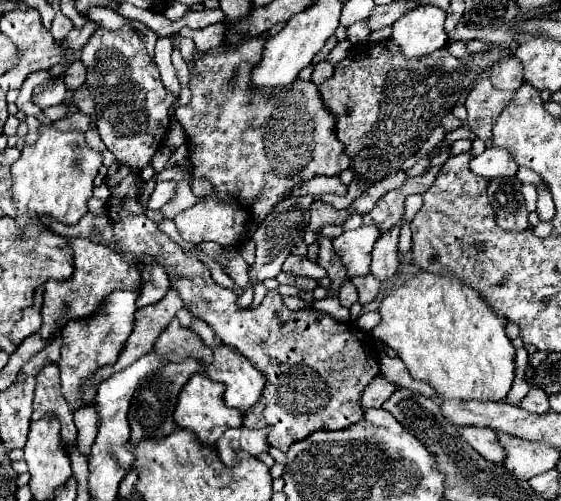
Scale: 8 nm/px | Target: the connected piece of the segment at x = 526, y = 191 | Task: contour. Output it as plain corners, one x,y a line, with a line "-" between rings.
522,185
522,195
526,199
526,209
536,211
536,199
538,199
536,185

